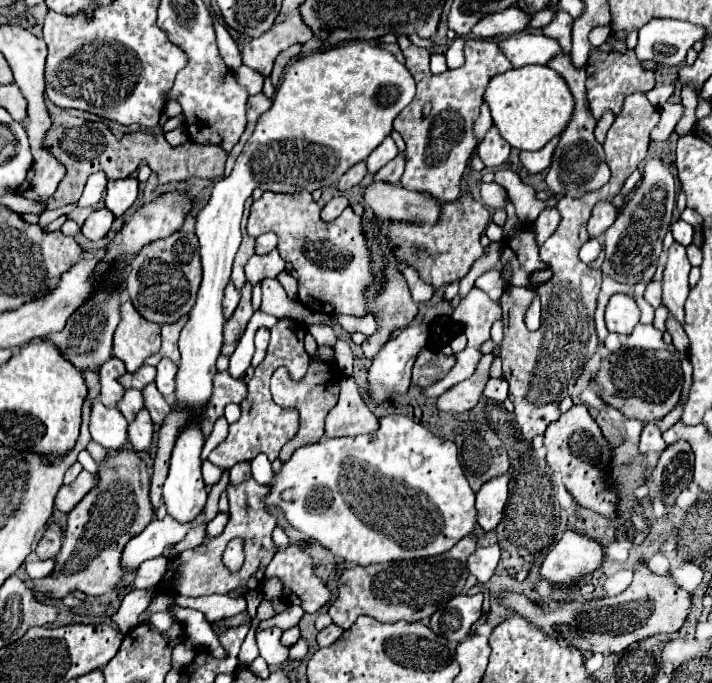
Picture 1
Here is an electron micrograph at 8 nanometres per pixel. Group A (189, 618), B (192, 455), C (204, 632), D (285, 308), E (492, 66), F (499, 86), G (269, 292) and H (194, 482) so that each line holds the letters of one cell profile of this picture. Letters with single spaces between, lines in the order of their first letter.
A C
B H
D G
E
F

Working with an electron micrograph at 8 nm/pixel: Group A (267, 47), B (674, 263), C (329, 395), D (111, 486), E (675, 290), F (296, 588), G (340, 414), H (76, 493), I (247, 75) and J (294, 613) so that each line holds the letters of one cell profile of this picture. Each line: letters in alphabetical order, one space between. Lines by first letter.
A
B E
C
D
F
G
H
I
J

